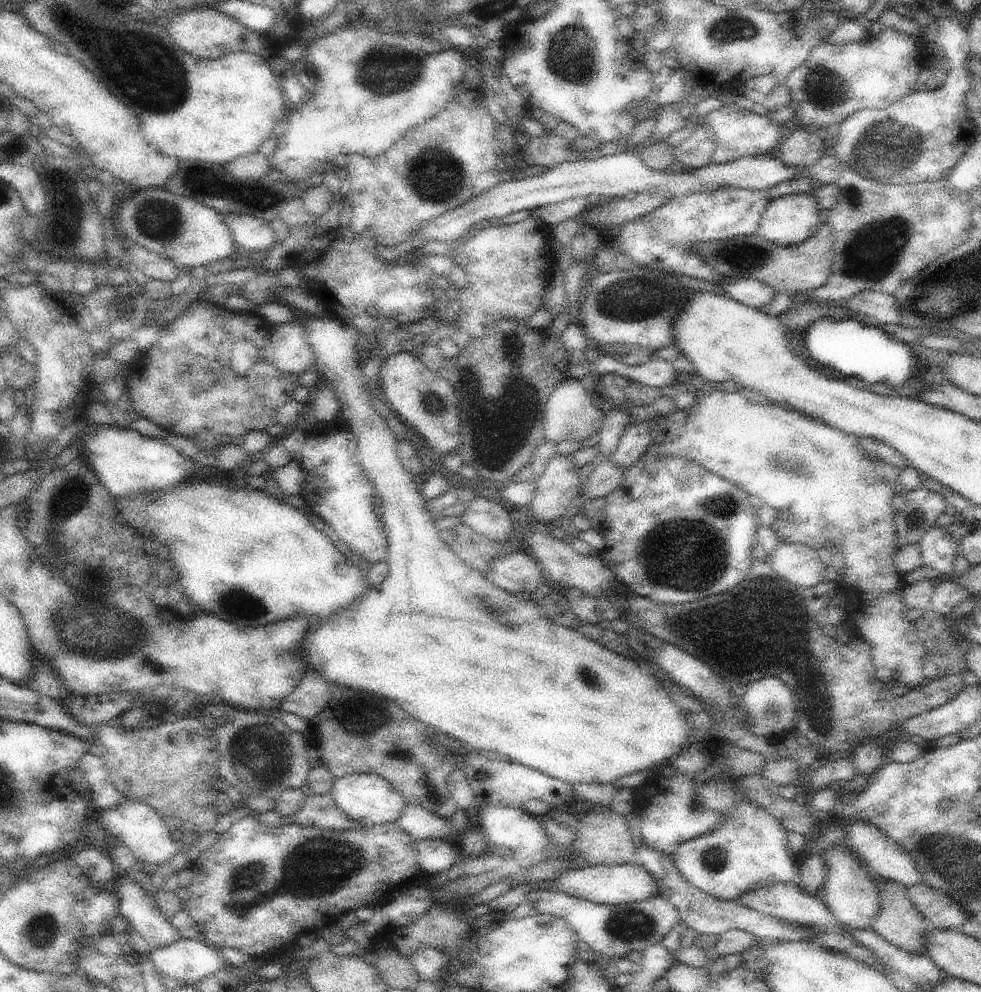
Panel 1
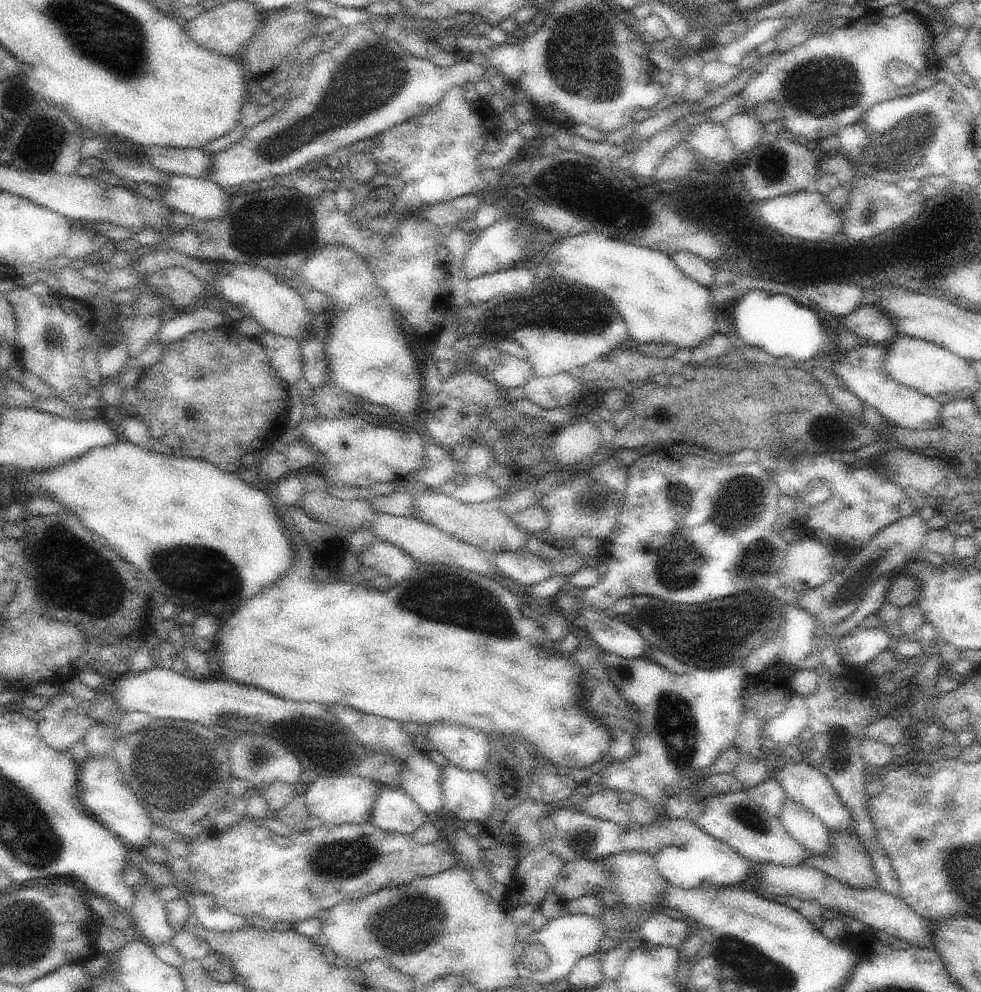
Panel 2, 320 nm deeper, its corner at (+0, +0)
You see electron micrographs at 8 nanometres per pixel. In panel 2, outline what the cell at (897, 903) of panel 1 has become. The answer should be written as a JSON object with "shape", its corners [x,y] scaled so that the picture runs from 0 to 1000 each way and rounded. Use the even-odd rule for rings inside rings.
{"shape":[[[848,839],[848,857],[833,867],[834,875],[866,895],[899,897],[887,861],[871,839]]]}

